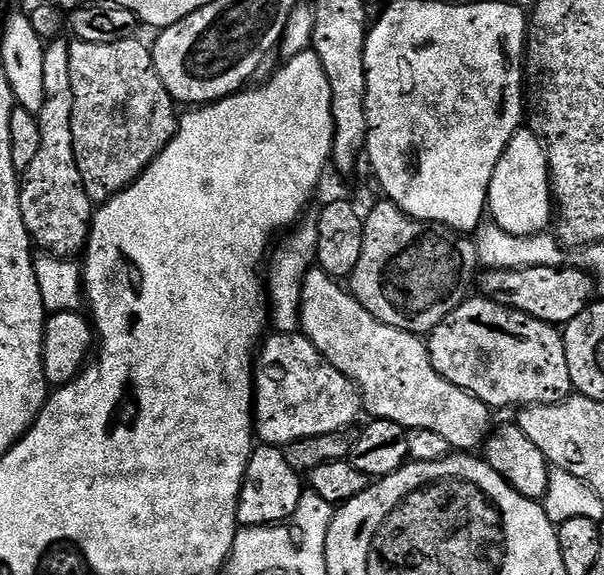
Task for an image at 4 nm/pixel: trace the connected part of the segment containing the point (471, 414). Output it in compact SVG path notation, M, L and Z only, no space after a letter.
M312 267L306 273L304 287L302 288L302 323L301 332L306 338L336 367L344 376L350 378L362 395L362 404L371 418L379 421L395 421L406 430L416 428L428 428L442 435L454 451L474 451L483 444L492 432L490 416L492 410L480 399L476 399L471 393L466 393L460 387L448 383L432 367L430 350L427 342L419 334L400 331L388 327L388 323L380 323L368 312L354 294L342 289L337 280L329 277L325 270Z

